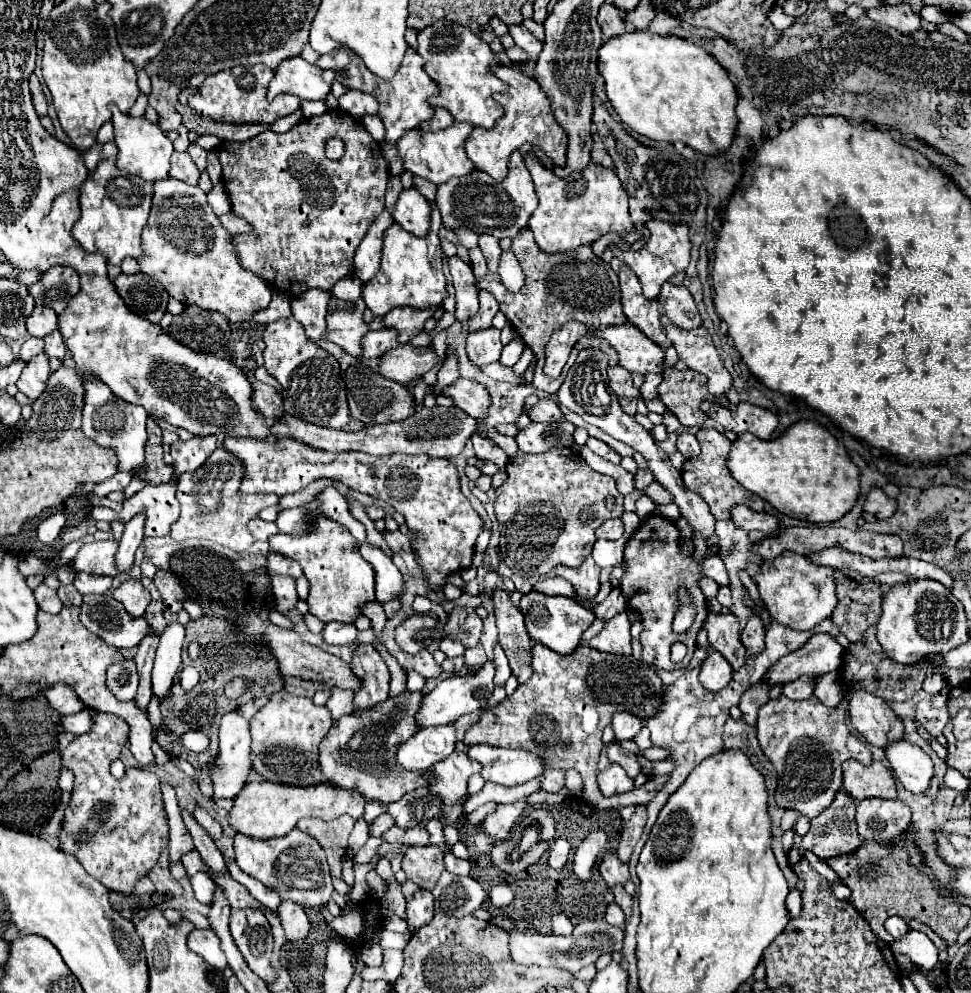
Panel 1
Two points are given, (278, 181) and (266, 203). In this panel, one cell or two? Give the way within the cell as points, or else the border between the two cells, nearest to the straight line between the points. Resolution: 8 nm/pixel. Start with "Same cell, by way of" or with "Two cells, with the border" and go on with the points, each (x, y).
Same cell, by way of (277, 195)

